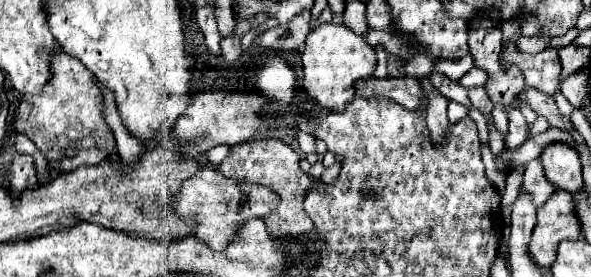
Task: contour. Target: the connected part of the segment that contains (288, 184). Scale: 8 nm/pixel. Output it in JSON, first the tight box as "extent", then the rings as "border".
{"extent":[219,139,313,238],"border":[[[255,139],[255,141],[249,141],[245,145],[231,147],[229,155],[219,168],[226,177],[241,179],[247,183],[267,185],[267,187],[273,187],[281,195],[281,205],[277,209],[277,213],[267,215],[262,219],[272,235],[279,235],[281,238],[283,235],[308,234],[313,230],[313,222],[303,209],[305,191],[313,185],[313,179],[307,177],[299,169],[299,153],[293,151],[289,145],[281,143],[279,139]]]}

